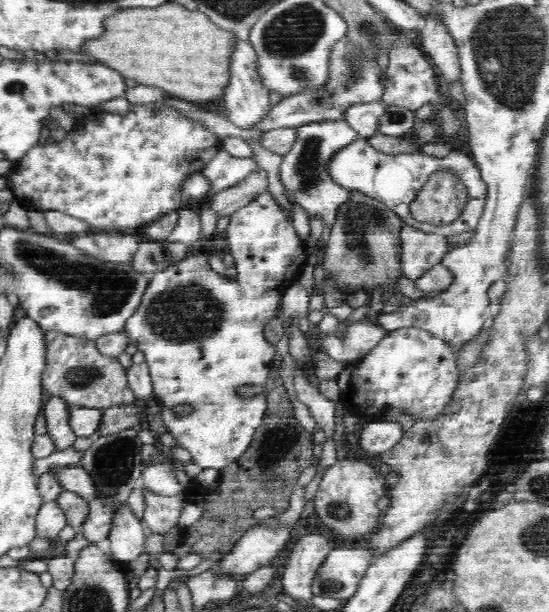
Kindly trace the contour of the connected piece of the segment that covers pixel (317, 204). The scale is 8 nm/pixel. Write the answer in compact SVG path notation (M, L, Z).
M345 119L308 123L296 128L296 141L282 159L280 180L289 202L303 208L311 218L321 219L329 228L335 225L339 209L351 199L347 188L333 181L329 173L329 163L343 147L351 145L359 138L358 132Z

